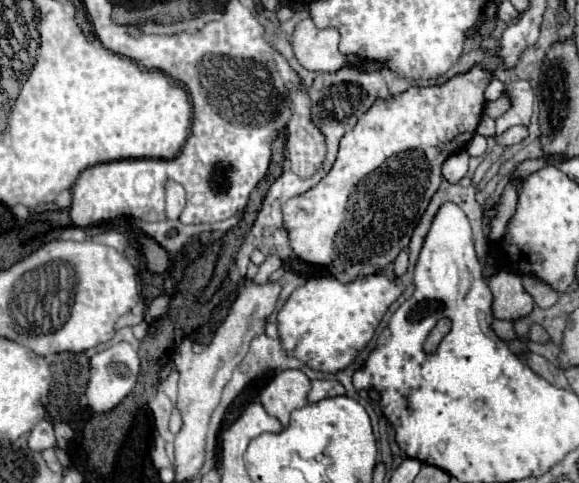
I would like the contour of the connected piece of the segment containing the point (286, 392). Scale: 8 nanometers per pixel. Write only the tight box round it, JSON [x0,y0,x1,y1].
[260,370,310,426]

